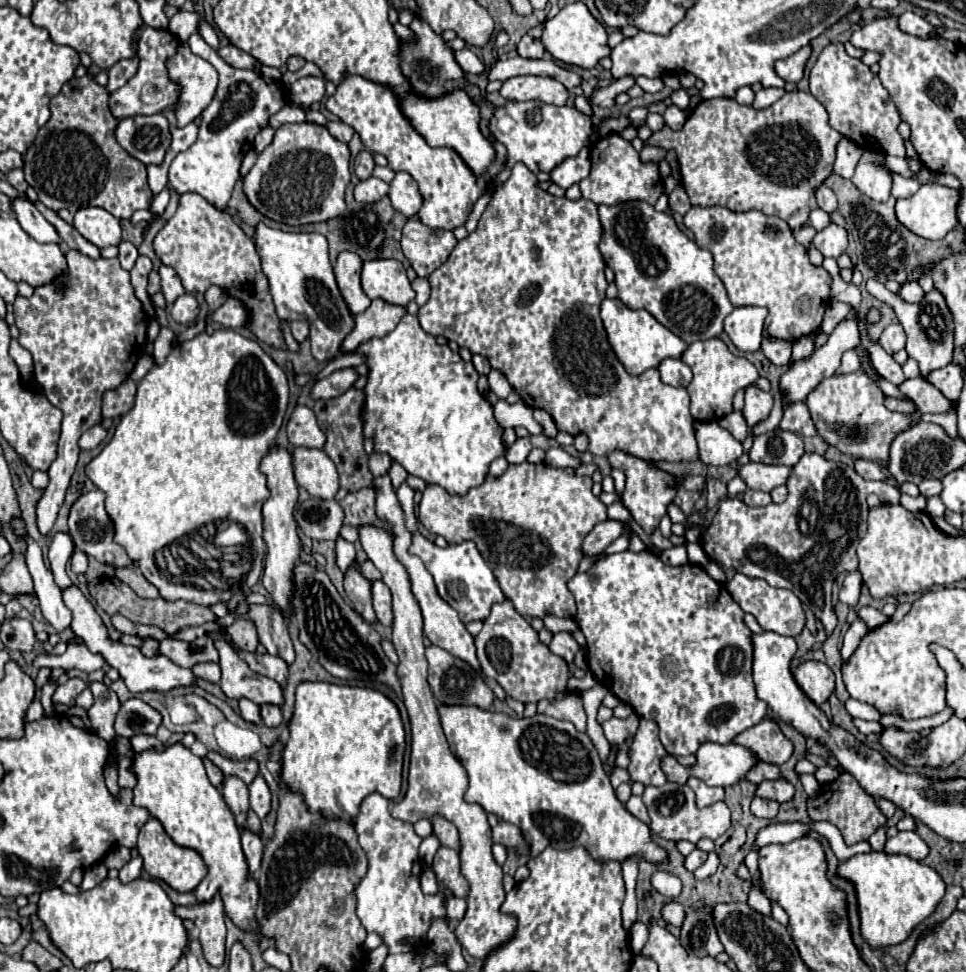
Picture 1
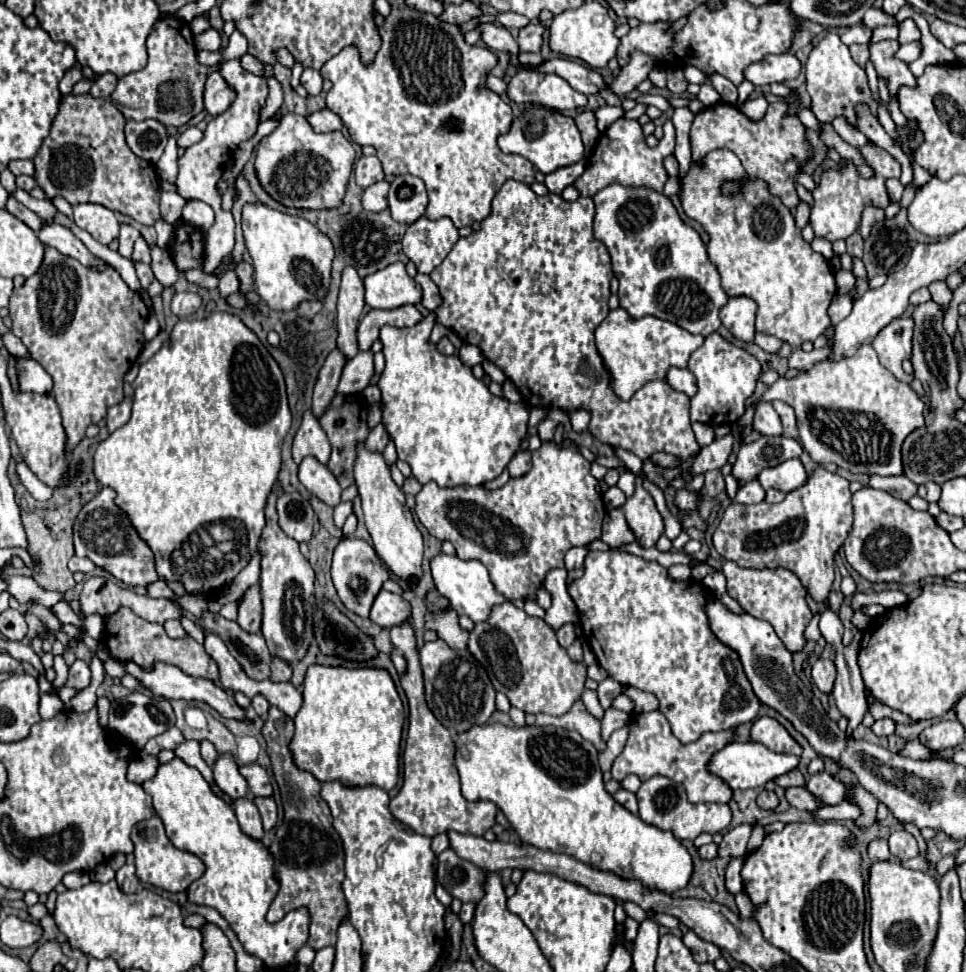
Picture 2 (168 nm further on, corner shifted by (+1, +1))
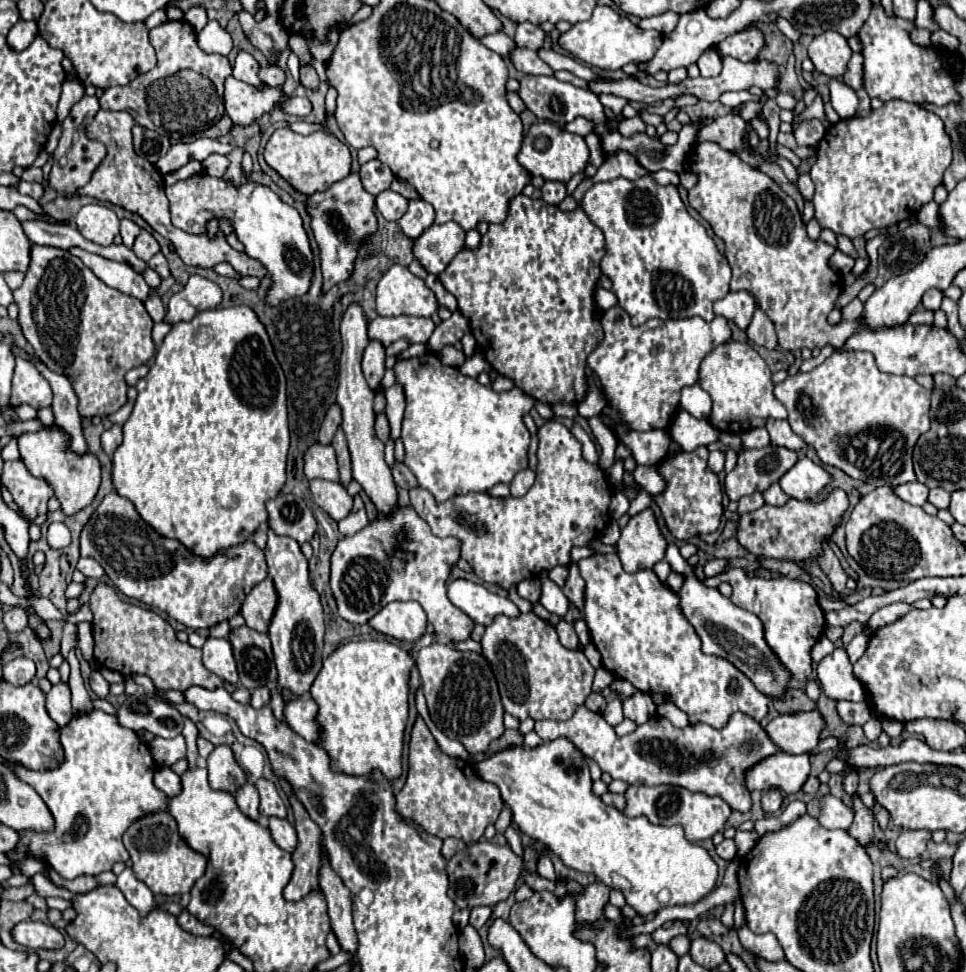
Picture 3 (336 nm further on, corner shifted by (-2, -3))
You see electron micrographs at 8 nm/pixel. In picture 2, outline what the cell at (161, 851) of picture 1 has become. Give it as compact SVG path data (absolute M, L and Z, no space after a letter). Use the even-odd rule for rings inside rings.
M153 816L149 820L135 824L131 838L133 838L133 844L135 844L137 876L145 884L151 884L151 886L157 886L157 888L163 888L163 890L169 890L169 892L185 892L189 888L189 884L195 882L197 878L201 878L203 872L205 872L203 862L195 854L183 852L183 850L179 850L171 844L159 816Z

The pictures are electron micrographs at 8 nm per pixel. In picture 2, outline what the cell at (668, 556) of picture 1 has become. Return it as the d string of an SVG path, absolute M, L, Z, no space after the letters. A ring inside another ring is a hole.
M687 564L669 566L669 576L673 580L687 580L687 578L691 578L691 566L687 566Z

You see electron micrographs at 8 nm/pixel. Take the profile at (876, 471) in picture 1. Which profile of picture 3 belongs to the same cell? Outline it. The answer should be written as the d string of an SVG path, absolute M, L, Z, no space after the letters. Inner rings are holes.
M908 482L908 484L900 484L894 488L896 496L900 496L902 500L916 504L916 506L924 506L926 498L928 498L928 488L920 482Z

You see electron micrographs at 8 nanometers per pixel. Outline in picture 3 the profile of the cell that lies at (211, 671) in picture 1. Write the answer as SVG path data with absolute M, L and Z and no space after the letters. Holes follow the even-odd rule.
M98 584L90 596L90 610L94 614L94 658L104 668L118 670L122 674L146 674L160 690L186 692L190 686L214 690L224 684L216 674L204 668L200 648L180 642L166 620L152 610L120 600L114 588Z

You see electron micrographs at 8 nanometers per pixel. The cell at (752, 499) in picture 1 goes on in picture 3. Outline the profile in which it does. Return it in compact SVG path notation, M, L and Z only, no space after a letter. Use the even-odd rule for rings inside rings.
M750 494L750 496L744 496L738 500L738 514L746 514L746 512L752 512L752 510L758 510L760 506L764 506L764 498L762 494Z

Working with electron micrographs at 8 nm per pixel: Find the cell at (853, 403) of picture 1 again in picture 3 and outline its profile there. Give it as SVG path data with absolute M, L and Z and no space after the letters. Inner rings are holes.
M834 350L834 354L814 370L796 372L784 382L776 384L774 392L778 392L778 400L786 408L794 408L788 412L794 416L788 422L794 426L794 432L818 452L824 464L836 466L850 478L870 482L872 486L900 486L916 480L912 468L912 450L920 434L928 432L930 428L930 392L916 384L914 378L880 372L870 352Z

